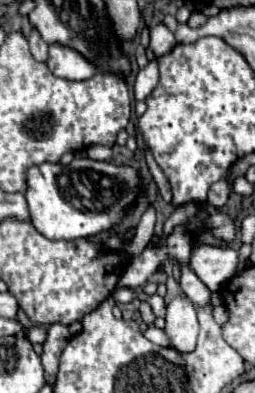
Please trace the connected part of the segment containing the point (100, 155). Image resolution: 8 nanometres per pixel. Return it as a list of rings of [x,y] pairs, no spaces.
[[[93,145],[87,149],[87,157],[95,161],[109,161],[111,159],[111,147],[105,145]]]

